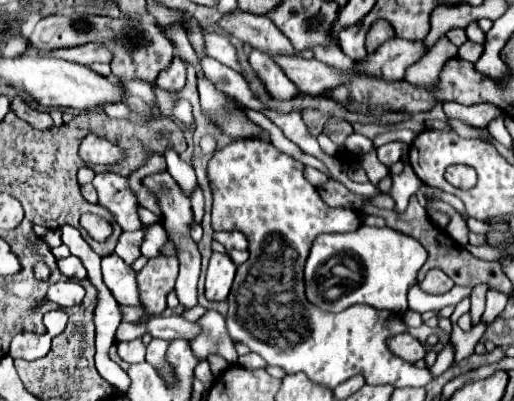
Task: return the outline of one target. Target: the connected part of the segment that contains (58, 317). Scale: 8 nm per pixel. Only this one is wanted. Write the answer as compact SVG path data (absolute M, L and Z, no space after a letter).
M58 309L46 313L43 319L44 319L44 325L47 331L49 331L48 334L57 335L61 333L58 331L63 330L65 328L68 321L68 316L64 311Z

